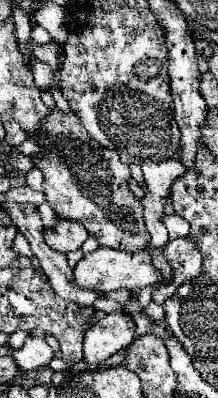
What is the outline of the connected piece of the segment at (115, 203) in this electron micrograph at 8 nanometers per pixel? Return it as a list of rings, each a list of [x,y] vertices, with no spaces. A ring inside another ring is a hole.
[[[54,107],[48,113],[48,121],[40,125],[36,141],[44,153],[32,157],[34,167],[44,173],[42,191],[48,205],[70,221],[80,221],[86,231],[98,239],[102,247],[120,251],[142,251],[148,245],[148,229],[142,221],[142,205],[128,187],[130,167],[120,161],[114,149],[104,149],[80,123],[80,117],[70,111],[62,113]]]

